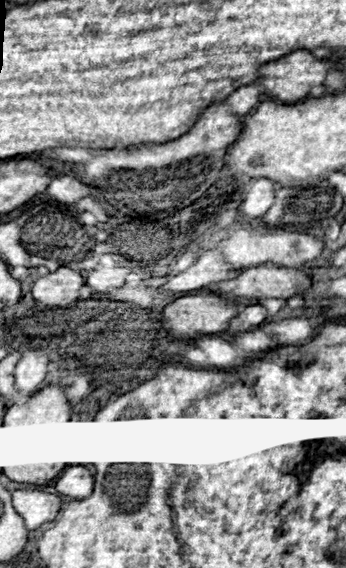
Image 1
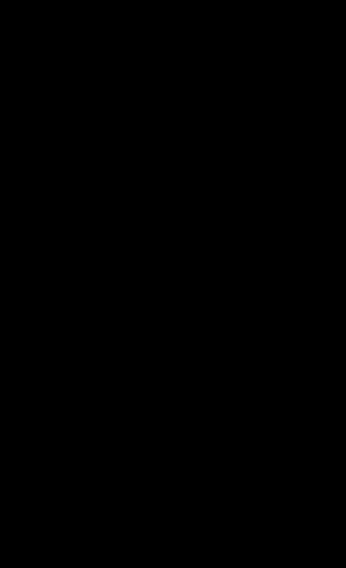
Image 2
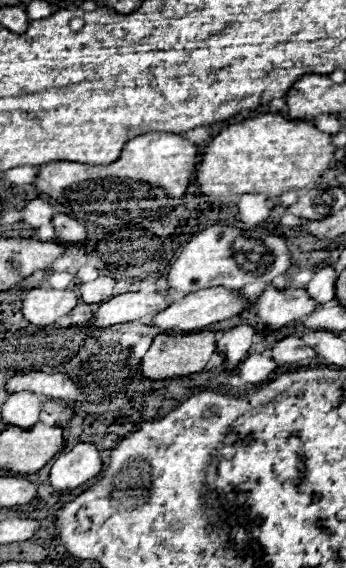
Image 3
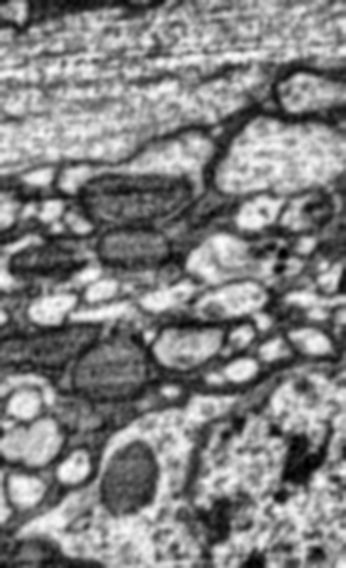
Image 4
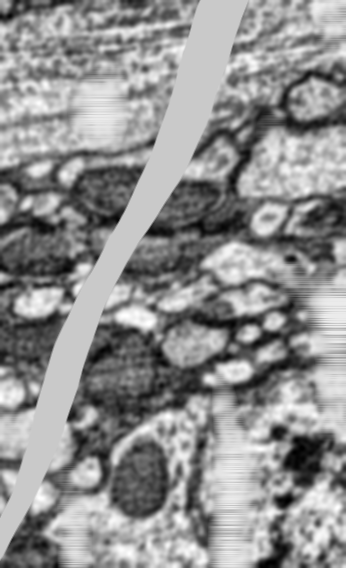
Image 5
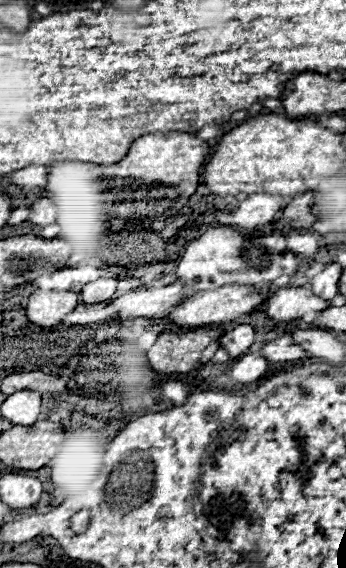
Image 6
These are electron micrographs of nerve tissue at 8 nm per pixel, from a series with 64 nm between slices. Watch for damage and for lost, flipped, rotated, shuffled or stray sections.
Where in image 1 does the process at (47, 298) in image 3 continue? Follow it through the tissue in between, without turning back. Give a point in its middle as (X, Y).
(62, 290)

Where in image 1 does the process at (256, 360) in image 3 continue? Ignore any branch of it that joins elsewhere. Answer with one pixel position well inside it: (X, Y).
(219, 352)

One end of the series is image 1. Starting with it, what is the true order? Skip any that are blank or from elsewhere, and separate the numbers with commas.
1, 5, 4, 6, 3

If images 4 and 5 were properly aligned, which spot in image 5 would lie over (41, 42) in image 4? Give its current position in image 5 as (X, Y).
(25, 35)

